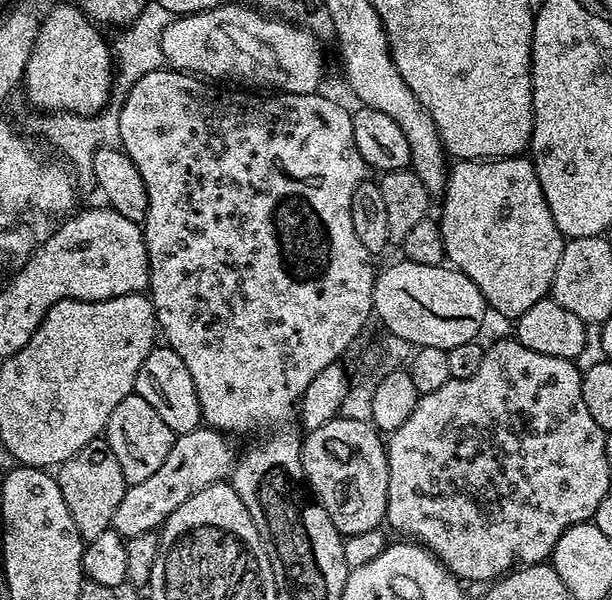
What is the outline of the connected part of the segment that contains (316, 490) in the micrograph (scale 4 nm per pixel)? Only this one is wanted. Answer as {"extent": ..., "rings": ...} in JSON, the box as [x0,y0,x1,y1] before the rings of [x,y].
{"extent":[300,416,390,537],"rings":[[[337,416],[335,420],[326,422],[326,426],[318,426],[318,430],[308,432],[303,437],[300,445],[300,461],[304,467],[304,478],[310,489],[311,495],[316,503],[321,504],[326,510],[326,514],[330,518],[330,522],[334,522],[334,526],[340,531],[341,537],[353,536],[354,534],[362,534],[366,530],[374,530],[381,527],[385,523],[388,514],[388,487],[390,486],[390,470],[388,469],[388,449],[386,440],[383,435],[371,423],[366,421],[354,421],[352,418]]]}

